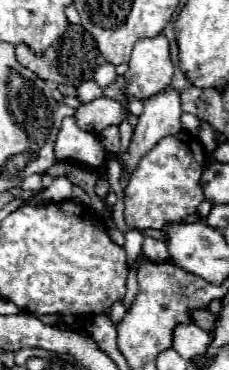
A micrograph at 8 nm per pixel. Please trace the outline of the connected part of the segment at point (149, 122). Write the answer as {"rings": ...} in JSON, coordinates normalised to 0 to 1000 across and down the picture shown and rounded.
{"rings":[[[725,238],[629,276],[629,297],[603,314],[603,335],[585,341],[568,395],[550,411],[515,416],[533,481],[568,476],[594,459],[611,422],[638,422],[707,373],[795,351],[786,308],[786,254],[751,238]]]}

